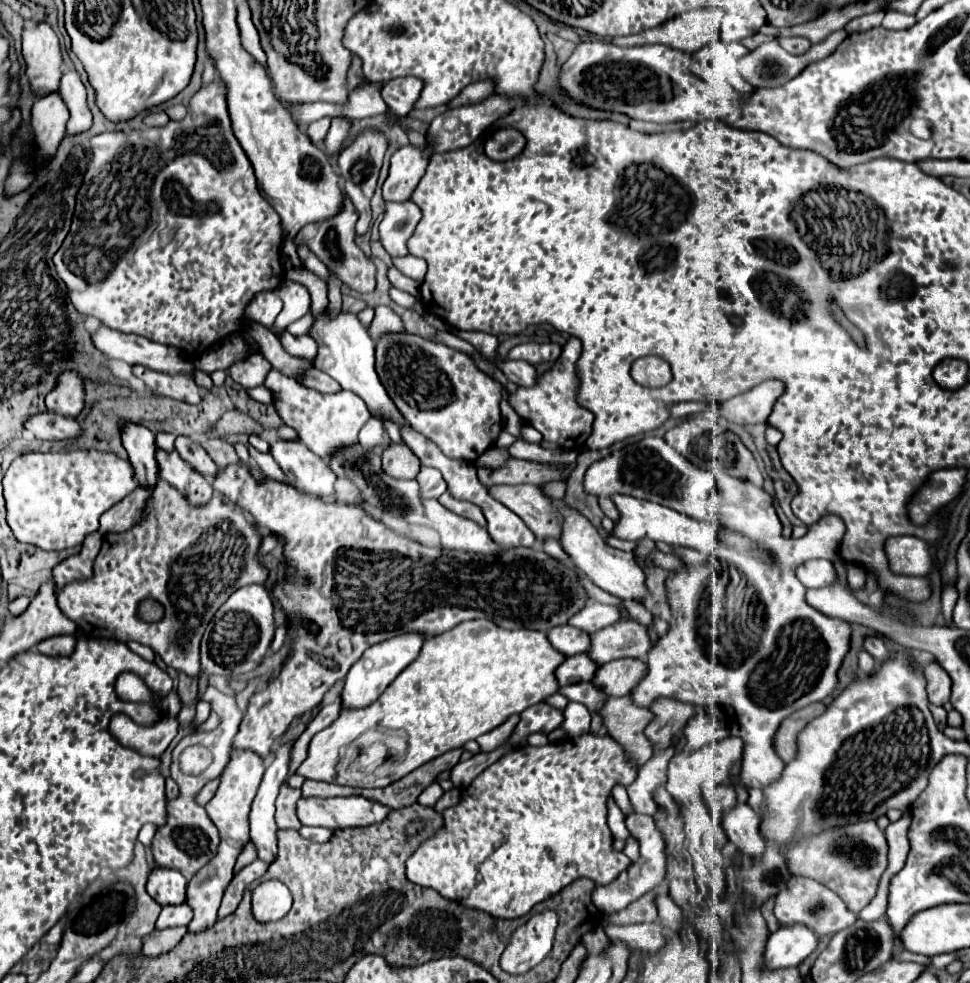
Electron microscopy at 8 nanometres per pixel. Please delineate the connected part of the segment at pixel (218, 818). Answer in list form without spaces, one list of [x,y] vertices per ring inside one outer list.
[[[232,748],[230,752],[230,762],[226,764],[222,776],[220,776],[220,786],[216,790],[216,796],[206,804],[206,812],[210,820],[216,824],[220,832],[220,846],[216,858],[212,858],[210,866],[204,866],[190,882],[188,882],[188,896],[186,902],[194,910],[194,918],[188,924],[190,932],[200,932],[216,922],[216,912],[222,900],[222,894],[230,880],[234,878],[234,864],[242,848],[250,842],[248,836],[248,814],[250,814],[250,804],[256,796],[256,790],[260,786],[264,774],[264,760],[258,758],[256,752],[252,750],[236,750]]]

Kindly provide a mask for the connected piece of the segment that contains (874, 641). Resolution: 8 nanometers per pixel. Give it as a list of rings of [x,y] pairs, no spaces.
[[[866,636],[864,638],[864,650],[868,654],[872,654],[876,662],[882,662],[888,656],[888,648],[886,648],[886,644],[878,636]]]

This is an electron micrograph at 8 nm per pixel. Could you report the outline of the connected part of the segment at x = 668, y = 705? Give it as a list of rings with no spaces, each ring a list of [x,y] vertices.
[[[656,698],[648,710],[654,714],[654,718],[644,728],[644,736],[650,740],[654,750],[666,750],[674,746],[674,738],[682,734],[688,718],[698,712],[696,706],[674,698]]]

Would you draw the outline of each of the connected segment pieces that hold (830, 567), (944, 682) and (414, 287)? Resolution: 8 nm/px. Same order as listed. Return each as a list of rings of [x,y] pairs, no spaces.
[[[808,560],[794,574],[806,588],[828,588],[838,582],[838,572],[830,560]]]
[[[932,662],[924,668],[926,674],[926,692],[928,692],[928,702],[934,706],[944,706],[950,700],[950,686],[952,680],[950,676],[942,670],[942,666],[938,662]]]
[[[394,266],[388,270],[388,278],[392,286],[396,286],[396,288],[400,288],[404,292],[410,292],[413,296],[420,294],[420,283],[405,276]]]

